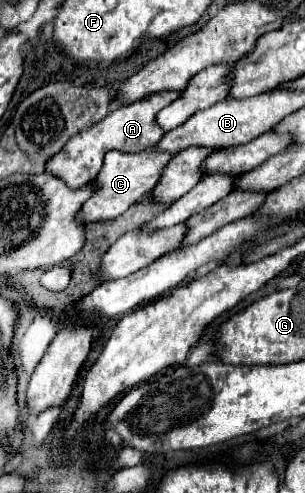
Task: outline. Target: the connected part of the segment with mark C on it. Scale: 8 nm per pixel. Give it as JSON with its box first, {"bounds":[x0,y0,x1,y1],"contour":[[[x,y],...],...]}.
{"bounds":[76,147,172,223],"contour":[[[150,147],[134,155],[124,155],[120,151],[106,153],[100,175],[94,181],[90,181],[94,195],[90,195],[90,199],[84,201],[84,207],[80,207],[80,215],[76,215],[76,223],[108,221],[114,219],[116,215],[122,215],[132,203],[136,203],[138,199],[142,199],[146,193],[152,191],[170,157],[172,157],[170,153],[158,153],[156,147]]]}

